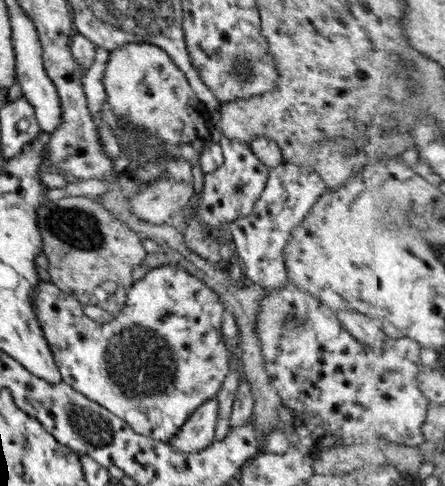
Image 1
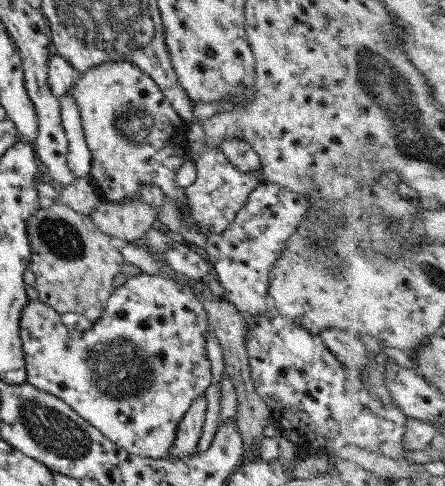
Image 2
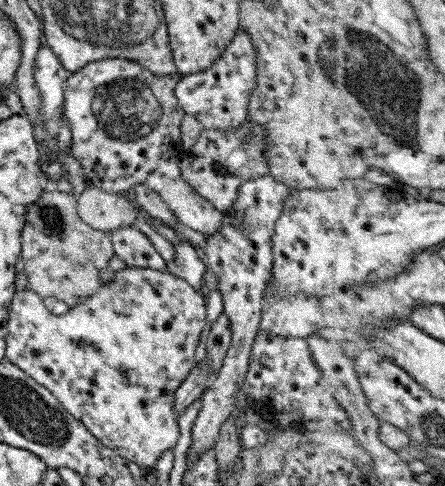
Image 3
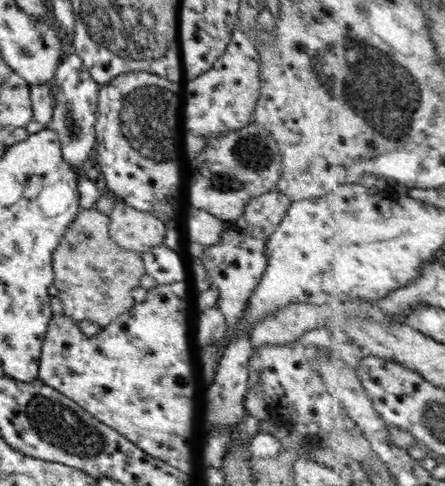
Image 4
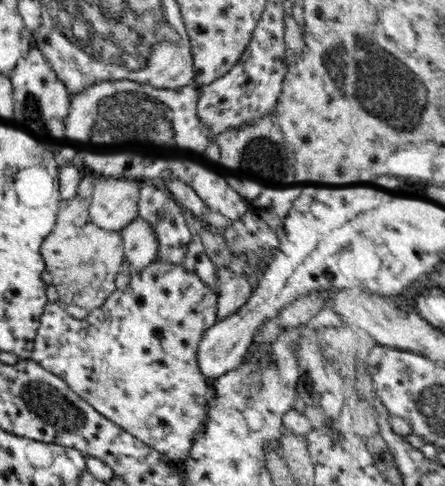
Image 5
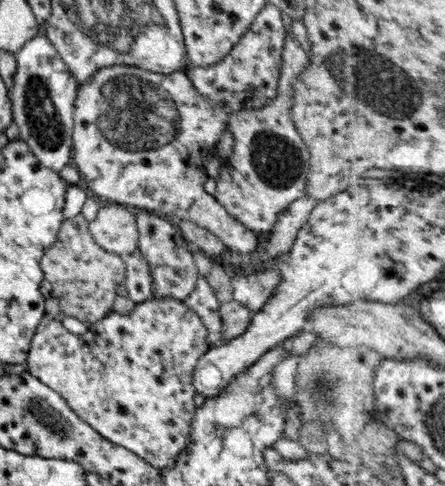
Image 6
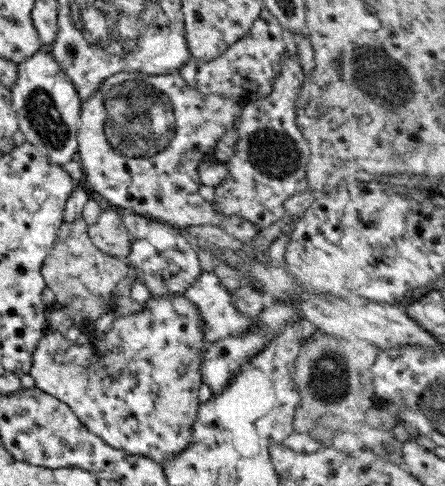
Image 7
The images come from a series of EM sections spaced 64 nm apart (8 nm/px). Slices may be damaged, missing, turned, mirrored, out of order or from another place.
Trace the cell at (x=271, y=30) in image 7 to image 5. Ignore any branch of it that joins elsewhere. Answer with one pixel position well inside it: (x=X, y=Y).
(x=251, y=87)

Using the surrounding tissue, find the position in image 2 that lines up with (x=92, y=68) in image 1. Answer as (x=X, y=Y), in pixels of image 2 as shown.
(x=69, y=84)

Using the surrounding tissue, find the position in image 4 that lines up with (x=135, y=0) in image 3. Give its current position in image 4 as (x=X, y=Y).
(x=155, y=11)

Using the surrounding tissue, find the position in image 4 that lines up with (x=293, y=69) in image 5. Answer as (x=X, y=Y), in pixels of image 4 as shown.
(x=275, y=69)

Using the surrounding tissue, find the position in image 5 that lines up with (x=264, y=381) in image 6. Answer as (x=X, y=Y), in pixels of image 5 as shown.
(x=276, y=349)

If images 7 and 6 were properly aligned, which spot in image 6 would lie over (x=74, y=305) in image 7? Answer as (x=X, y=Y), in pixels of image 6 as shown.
(x=74, y=299)

